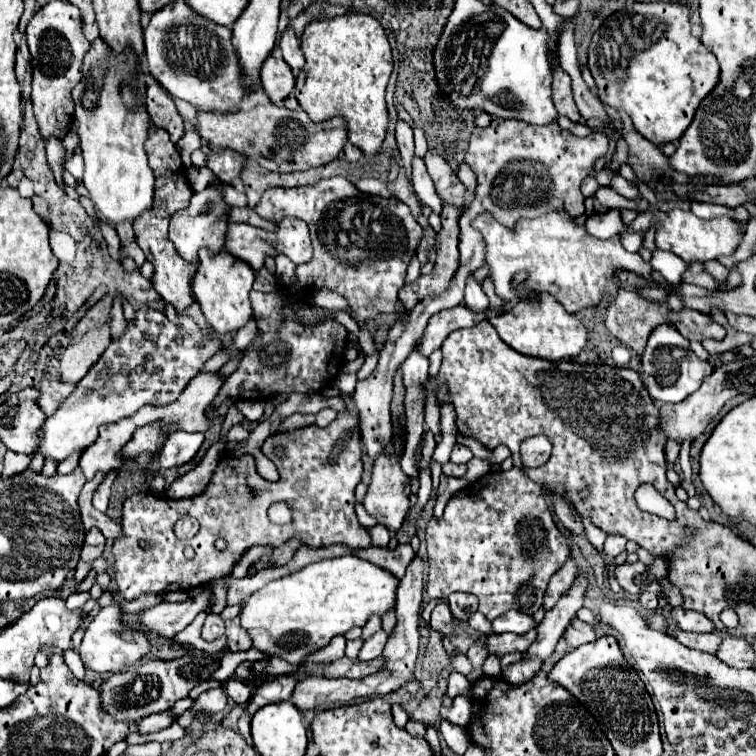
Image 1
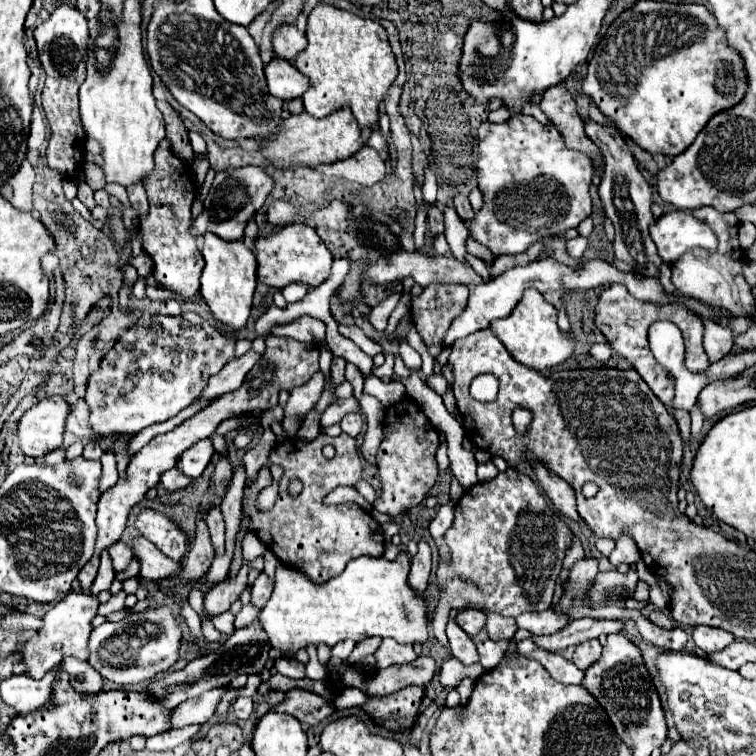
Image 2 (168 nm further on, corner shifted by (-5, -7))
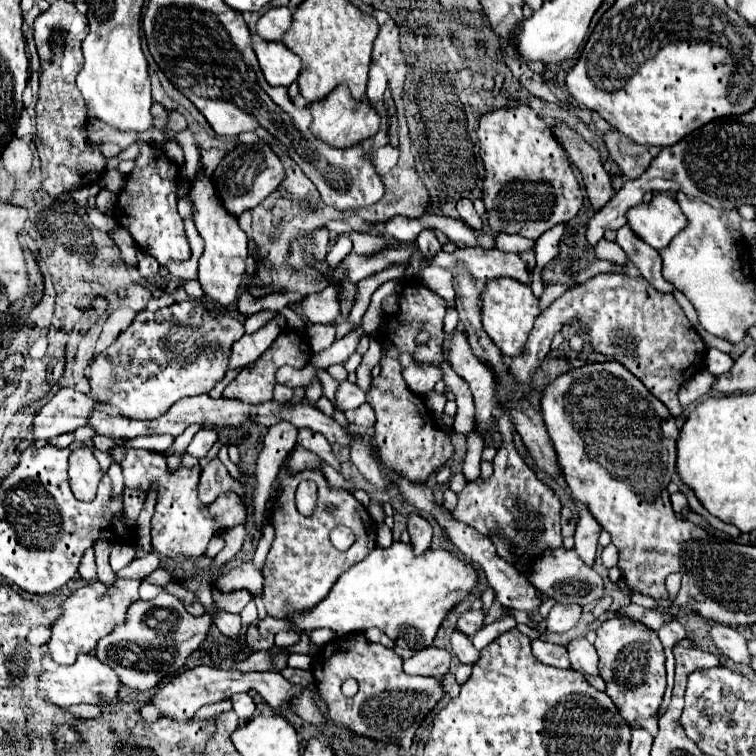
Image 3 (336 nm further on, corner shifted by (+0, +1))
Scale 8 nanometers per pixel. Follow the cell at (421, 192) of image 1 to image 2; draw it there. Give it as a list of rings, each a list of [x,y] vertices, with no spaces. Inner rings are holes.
[[[452,206],[444,208],[444,224],[446,224],[446,240],[450,244],[450,252],[456,260],[462,260],[464,264],[468,264],[466,256],[466,240],[468,240],[468,228],[466,224],[458,218],[456,210]]]

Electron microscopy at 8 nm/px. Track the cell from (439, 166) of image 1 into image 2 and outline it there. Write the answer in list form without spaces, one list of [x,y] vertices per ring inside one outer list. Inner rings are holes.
[[[456,194],[456,196],[454,196],[454,208],[456,208],[458,216],[460,216],[464,222],[474,218],[474,210],[472,210],[472,206],[470,206],[466,194]]]

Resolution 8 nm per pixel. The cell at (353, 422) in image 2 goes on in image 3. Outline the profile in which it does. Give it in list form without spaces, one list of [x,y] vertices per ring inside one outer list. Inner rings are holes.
[[[361,404],[361,408],[349,410],[345,412],[345,416],[351,424],[357,424],[357,426],[373,426],[373,420],[375,420],[375,412],[373,408],[369,408],[369,404]]]

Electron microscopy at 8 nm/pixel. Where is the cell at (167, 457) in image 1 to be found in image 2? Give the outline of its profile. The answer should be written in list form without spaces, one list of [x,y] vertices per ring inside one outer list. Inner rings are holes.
[[[210,438],[200,440],[200,442],[196,442],[192,448],[188,448],[188,450],[178,458],[176,468],[178,468],[182,474],[190,476],[190,478],[198,478],[198,476],[204,472],[204,468],[208,466],[212,454],[214,454],[214,448],[212,448]]]

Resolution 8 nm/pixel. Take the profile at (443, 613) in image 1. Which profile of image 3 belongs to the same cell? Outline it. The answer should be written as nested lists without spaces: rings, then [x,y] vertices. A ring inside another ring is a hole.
[[[453,632],[451,646],[453,646],[453,654],[459,658],[461,664],[475,664],[479,660],[479,650],[475,650],[471,640],[461,632]]]

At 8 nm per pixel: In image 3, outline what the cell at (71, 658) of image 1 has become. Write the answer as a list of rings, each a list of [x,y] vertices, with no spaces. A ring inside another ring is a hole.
[[[81,654],[77,662],[71,666],[57,666],[51,672],[43,672],[39,680],[39,692],[47,696],[57,706],[73,706],[73,704],[101,704],[101,700],[115,700],[121,690],[121,680],[107,664],[101,664],[95,656]]]

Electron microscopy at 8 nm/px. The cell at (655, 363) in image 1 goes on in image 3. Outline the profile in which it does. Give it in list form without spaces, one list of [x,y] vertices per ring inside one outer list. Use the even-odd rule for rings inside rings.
[[[709,348],[707,350],[707,368],[711,370],[711,374],[721,376],[721,374],[729,372],[731,366],[733,366],[733,360],[731,360],[729,354],[719,352],[717,348]]]

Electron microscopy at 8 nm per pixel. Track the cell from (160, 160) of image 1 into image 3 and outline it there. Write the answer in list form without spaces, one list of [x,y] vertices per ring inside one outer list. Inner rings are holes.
[[[137,142],[141,154],[135,160],[133,172],[127,176],[127,186],[117,198],[117,222],[133,236],[139,248],[165,266],[169,260],[187,260],[191,248],[185,236],[183,220],[177,212],[177,174],[179,168],[167,158],[165,150],[155,144]]]

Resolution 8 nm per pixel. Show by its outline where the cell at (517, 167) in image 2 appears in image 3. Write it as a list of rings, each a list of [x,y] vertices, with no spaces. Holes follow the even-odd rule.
[[[529,106],[503,108],[485,114],[479,122],[477,136],[487,170],[483,202],[487,206],[491,230],[517,232],[537,240],[555,224],[575,218],[583,204],[579,182],[569,168],[565,150]]]

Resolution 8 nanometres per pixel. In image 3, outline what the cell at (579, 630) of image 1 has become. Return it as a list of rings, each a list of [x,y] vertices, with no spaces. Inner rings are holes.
[[[587,638],[571,640],[567,650],[569,650],[569,662],[571,662],[573,670],[577,670],[581,674],[589,674],[589,676],[599,674],[599,668],[597,668],[599,656],[595,652],[595,646],[589,644]]]

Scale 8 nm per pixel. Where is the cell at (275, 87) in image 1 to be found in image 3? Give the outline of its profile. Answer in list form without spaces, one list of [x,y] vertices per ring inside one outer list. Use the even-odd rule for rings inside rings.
[[[261,40],[253,44],[253,50],[257,54],[263,76],[271,86],[289,86],[293,80],[297,80],[301,70],[301,60],[281,42]]]

